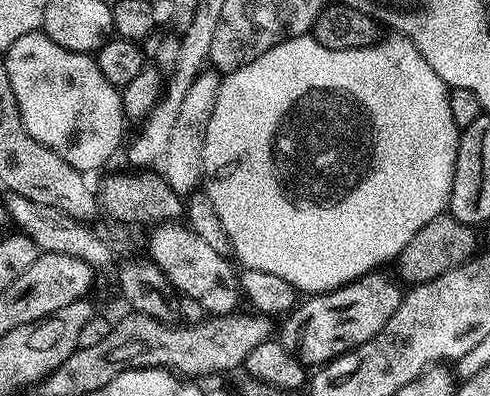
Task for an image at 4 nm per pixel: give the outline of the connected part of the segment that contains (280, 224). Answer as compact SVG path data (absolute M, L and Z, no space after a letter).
M392 34L389 40L383 40L368 48L330 50L313 40L311 35L302 35L281 41L249 65L227 73L221 79L202 153L203 191L210 202L214 202L214 210L218 210L222 226L226 226L235 259L240 259L244 268L266 270L266 274L278 274L278 278L286 278L286 282L290 282L297 293L332 292L343 284L350 284L353 280L369 275L387 260L388 263L395 261L406 242L410 242L410 238L414 238L414 234L418 234L426 222L445 215L448 207L461 133L450 114L450 89L442 82L442 78L438 78L438 74L434 74L434 70L430 70L426 58L418 54L409 40L399 34Z

